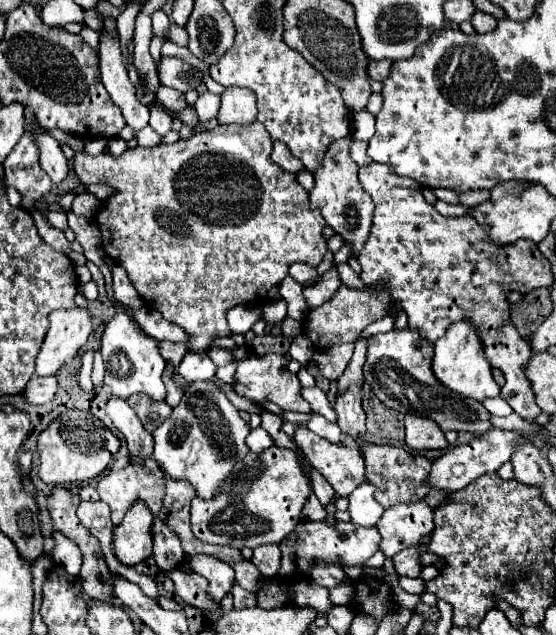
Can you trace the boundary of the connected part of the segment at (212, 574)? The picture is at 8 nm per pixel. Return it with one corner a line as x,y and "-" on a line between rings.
206,554
186,556
184,560
190,562
190,566
196,574
208,578
208,582
210,582
208,594
214,600
222,600
222,596
230,590
230,586
234,582
234,570
226,562
222,562
214,556
206,556

